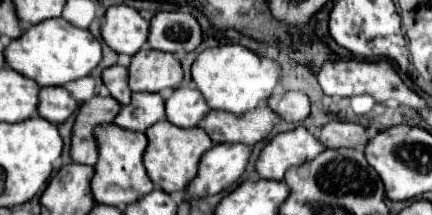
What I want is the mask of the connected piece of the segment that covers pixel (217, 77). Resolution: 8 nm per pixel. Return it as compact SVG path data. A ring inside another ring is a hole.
M223 45L205 49L195 59L191 77L211 109L223 109L237 117L243 117L247 111L259 105L267 105L269 97L275 93L275 87L281 81L281 65L279 61L257 55L243 45Z

